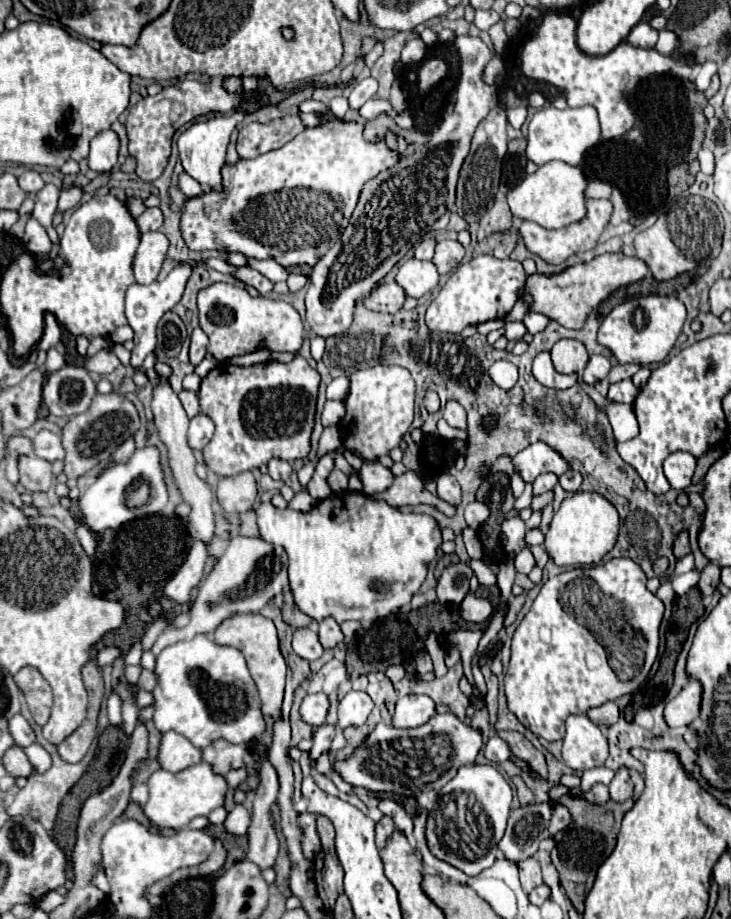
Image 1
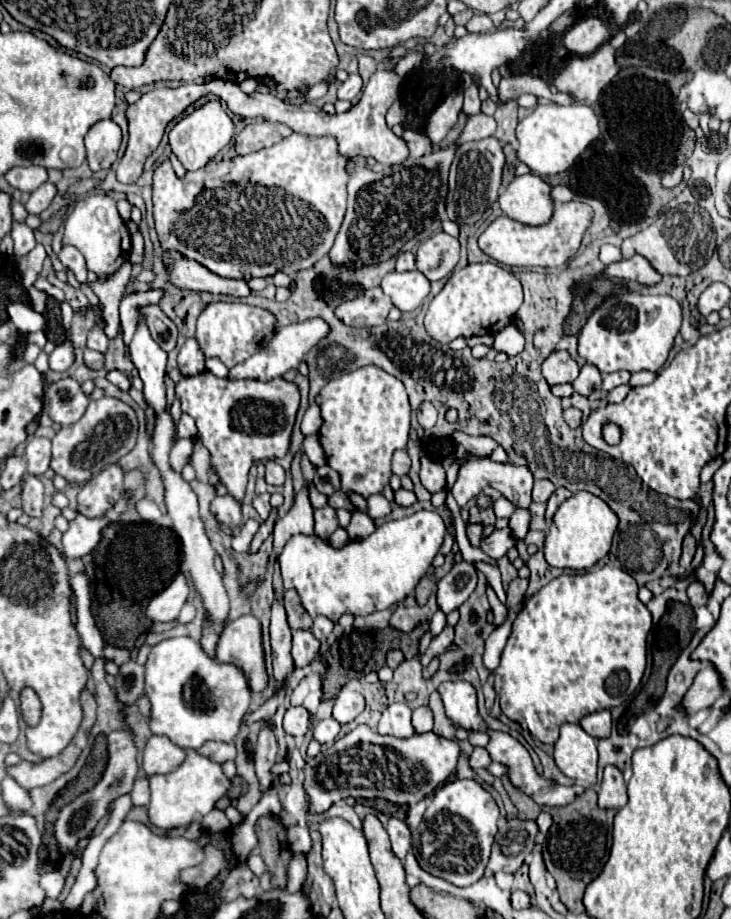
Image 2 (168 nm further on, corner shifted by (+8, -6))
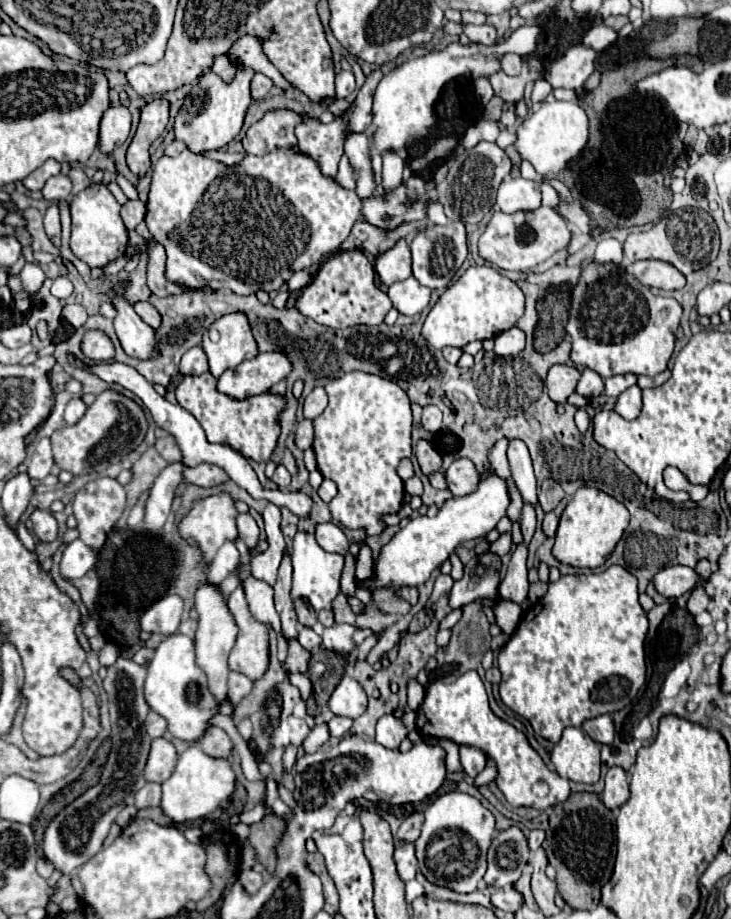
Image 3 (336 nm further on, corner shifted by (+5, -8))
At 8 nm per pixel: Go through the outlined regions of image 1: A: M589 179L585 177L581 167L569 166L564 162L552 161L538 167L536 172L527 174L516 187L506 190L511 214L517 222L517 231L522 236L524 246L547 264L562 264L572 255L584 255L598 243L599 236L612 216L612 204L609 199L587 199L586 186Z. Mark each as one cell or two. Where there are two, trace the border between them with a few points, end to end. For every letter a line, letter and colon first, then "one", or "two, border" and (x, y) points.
A: two, border (587, 199), (584, 202), (583, 216), (563, 227), (548, 229), (529, 219), (517, 220)

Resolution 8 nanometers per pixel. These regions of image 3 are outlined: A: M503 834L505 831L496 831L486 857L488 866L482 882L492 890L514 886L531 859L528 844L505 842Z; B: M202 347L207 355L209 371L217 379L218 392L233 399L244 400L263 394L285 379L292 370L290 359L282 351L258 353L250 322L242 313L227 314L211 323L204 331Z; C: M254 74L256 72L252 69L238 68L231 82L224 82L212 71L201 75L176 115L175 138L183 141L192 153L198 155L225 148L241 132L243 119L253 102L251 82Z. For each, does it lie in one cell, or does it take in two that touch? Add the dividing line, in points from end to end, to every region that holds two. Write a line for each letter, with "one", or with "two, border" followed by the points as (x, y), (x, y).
A: one
B: two, border (257, 352), (253, 357), (242, 361), (235, 367), (228, 368), (218, 379)
C: one

